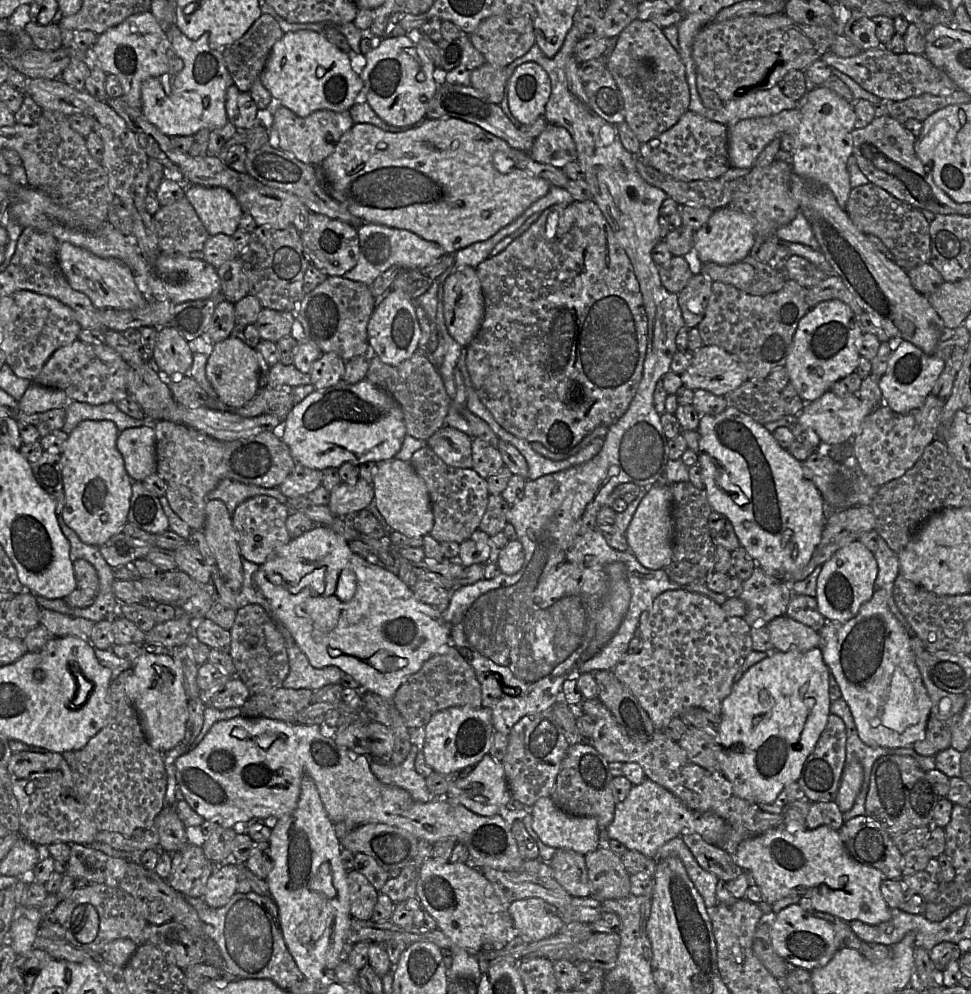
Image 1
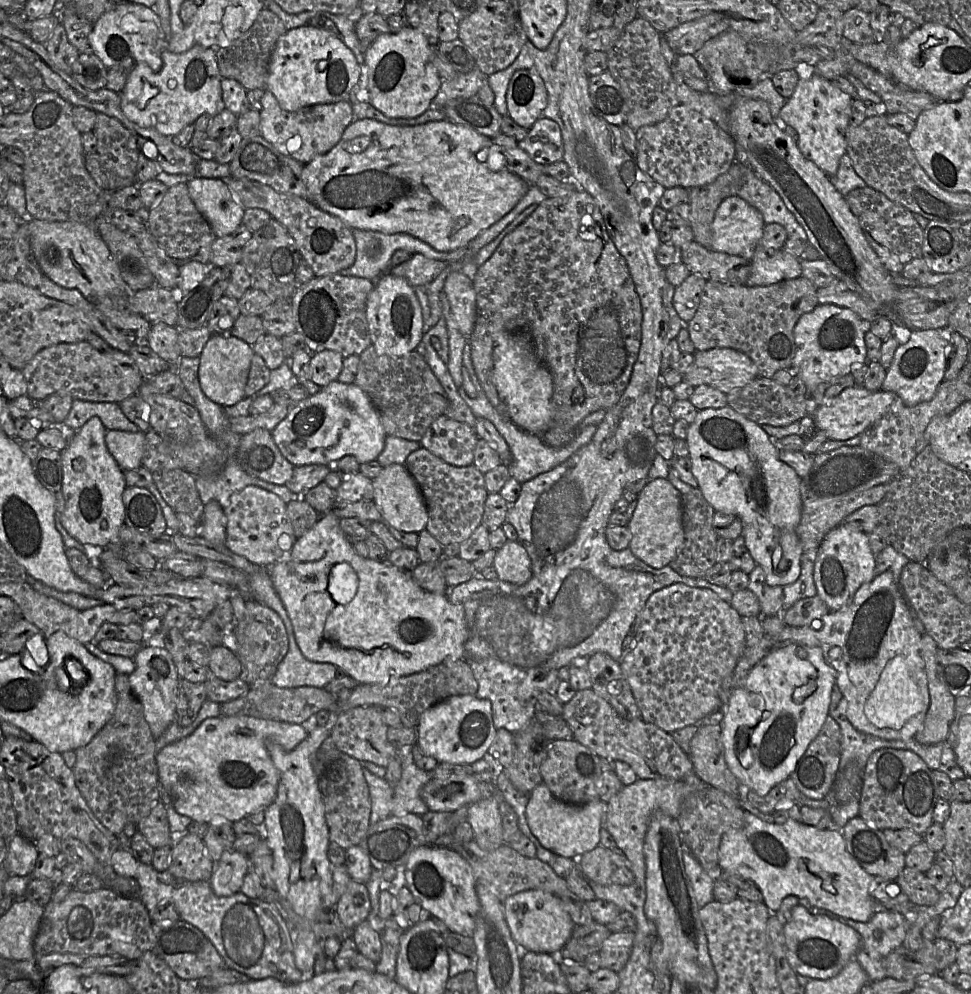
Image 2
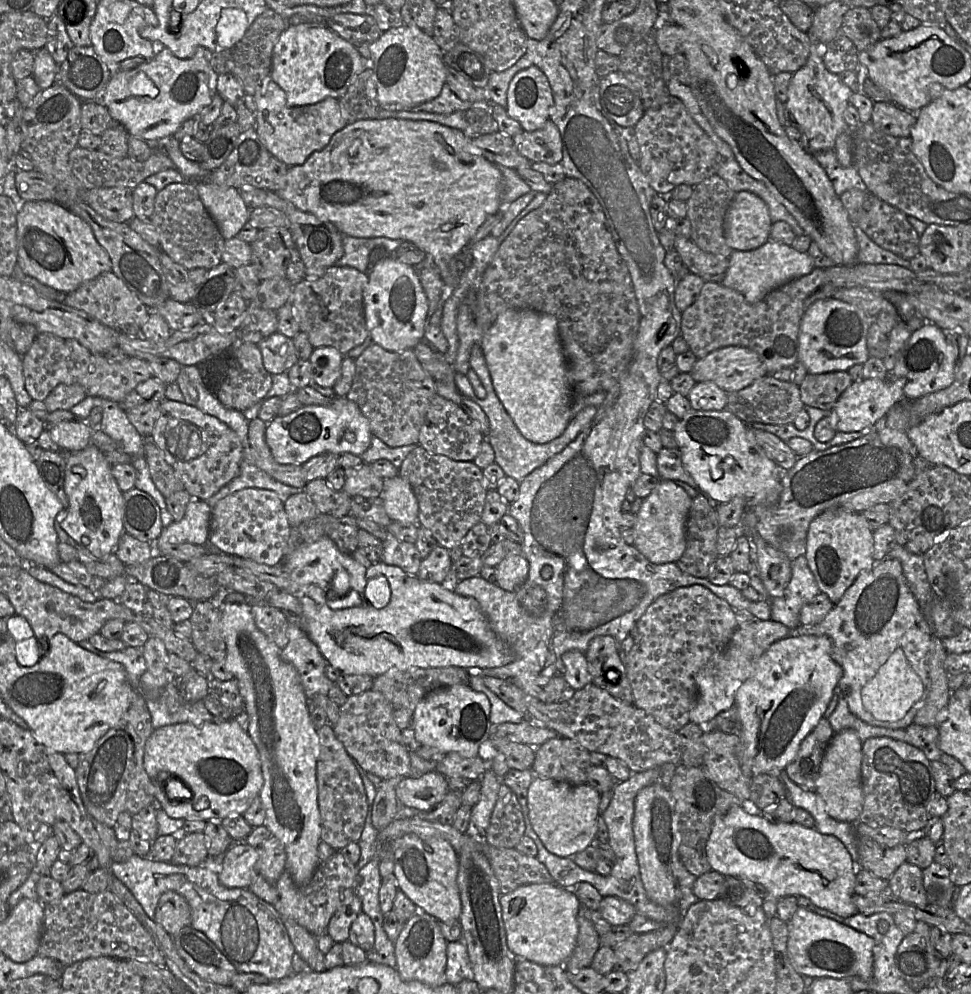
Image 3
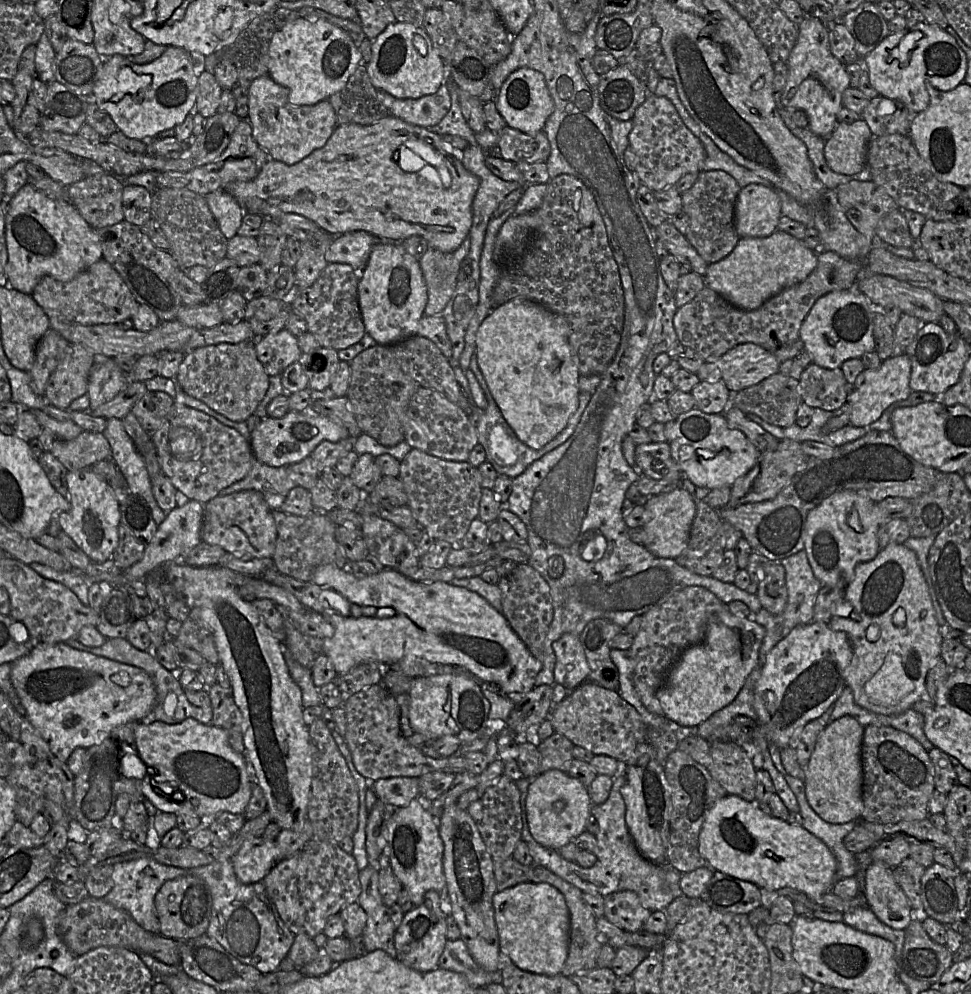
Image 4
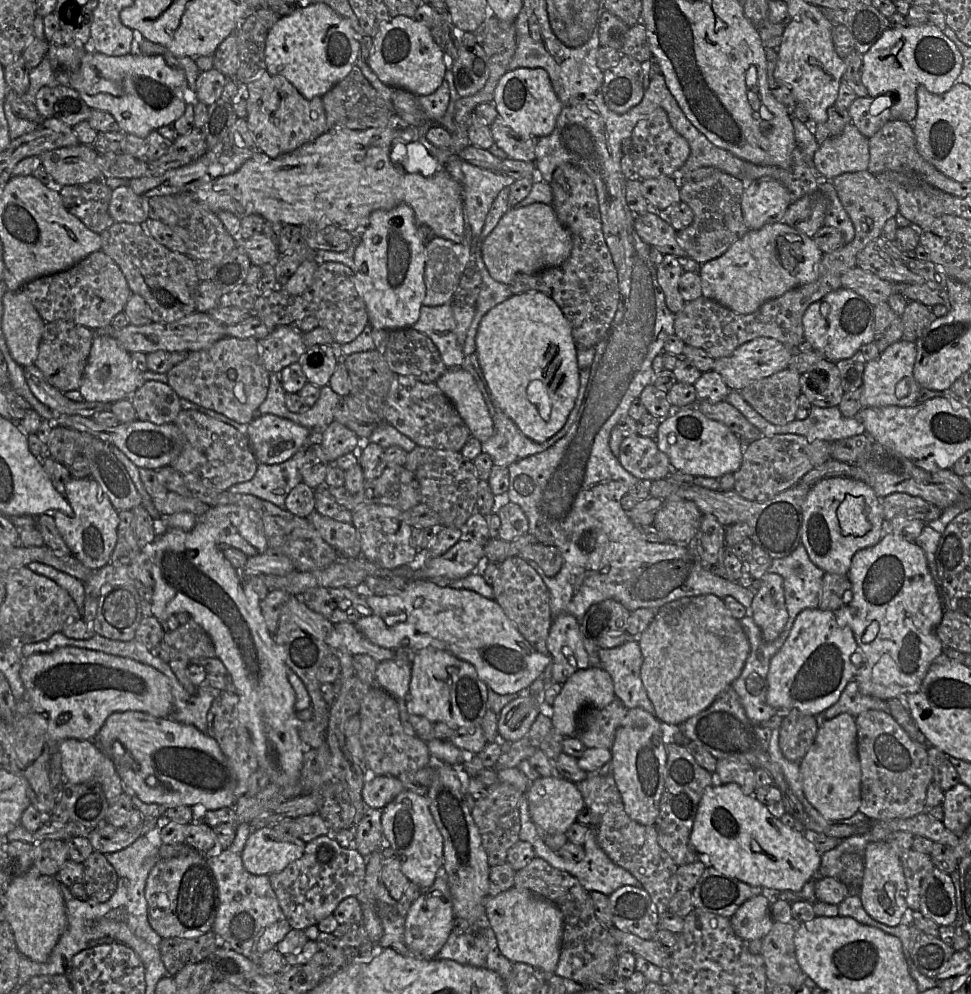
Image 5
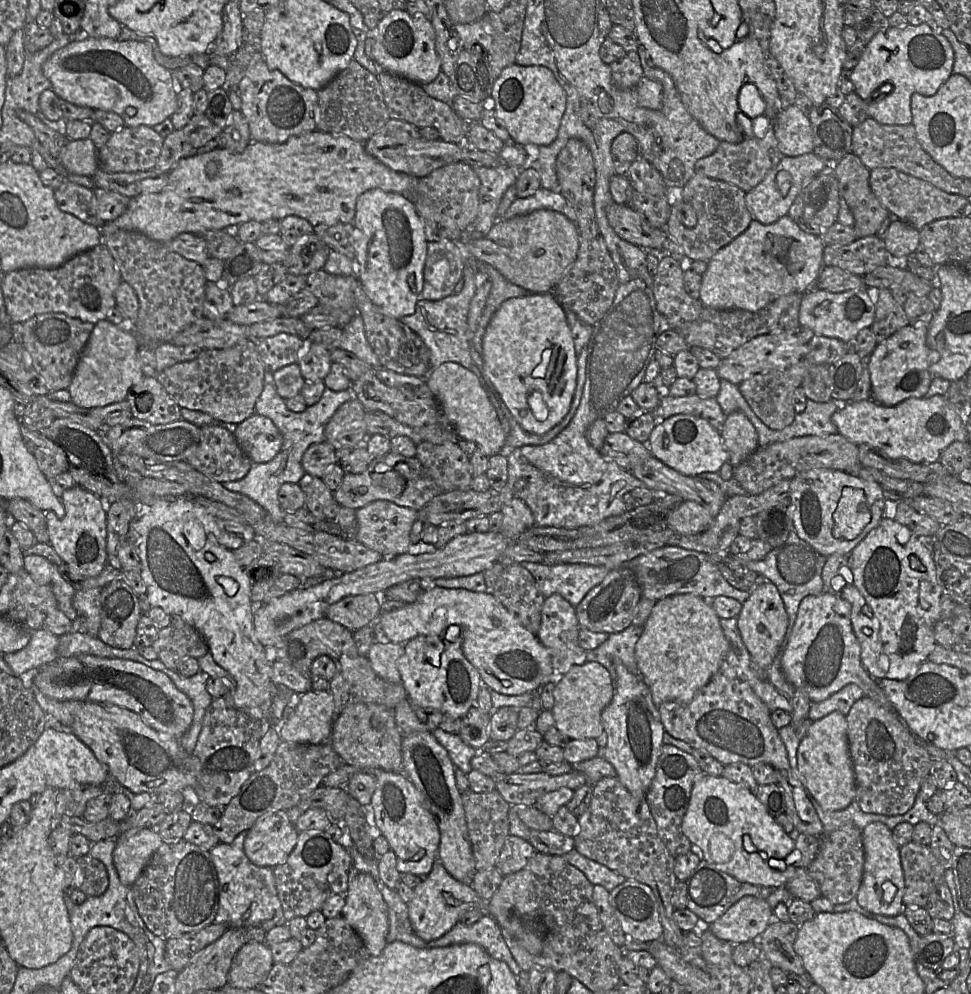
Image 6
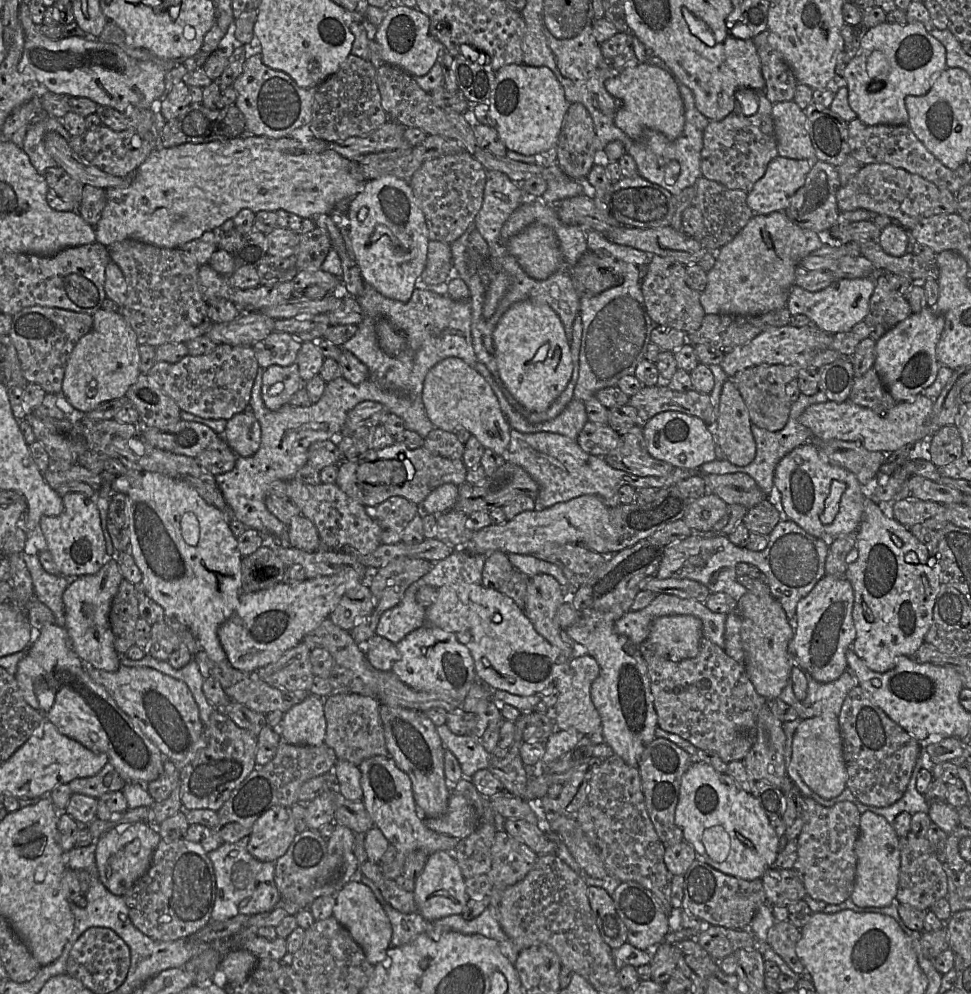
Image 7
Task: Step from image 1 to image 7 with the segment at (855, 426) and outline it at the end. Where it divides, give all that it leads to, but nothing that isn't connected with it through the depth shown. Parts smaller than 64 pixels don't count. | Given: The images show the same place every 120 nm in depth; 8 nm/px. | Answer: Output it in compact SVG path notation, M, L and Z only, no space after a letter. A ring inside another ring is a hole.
M928 306L909 315L876 341L873 368L897 403L915 399L935 381L941 367L936 349L943 329L944 317Z

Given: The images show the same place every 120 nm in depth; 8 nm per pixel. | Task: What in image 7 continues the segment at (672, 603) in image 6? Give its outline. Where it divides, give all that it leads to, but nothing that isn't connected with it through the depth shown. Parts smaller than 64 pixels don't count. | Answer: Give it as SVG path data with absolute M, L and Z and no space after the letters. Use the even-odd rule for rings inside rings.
M670 615L656 618L648 639L661 656L678 662L694 658L699 652L702 621L692 615Z

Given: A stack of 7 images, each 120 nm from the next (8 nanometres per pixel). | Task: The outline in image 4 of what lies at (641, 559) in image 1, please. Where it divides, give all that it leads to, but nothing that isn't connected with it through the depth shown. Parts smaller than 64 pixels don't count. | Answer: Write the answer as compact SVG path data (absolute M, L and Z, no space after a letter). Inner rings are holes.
M682 487L669 493L649 497L644 506L645 539L643 546L659 558L677 558L687 547L692 522L696 515L696 503Z

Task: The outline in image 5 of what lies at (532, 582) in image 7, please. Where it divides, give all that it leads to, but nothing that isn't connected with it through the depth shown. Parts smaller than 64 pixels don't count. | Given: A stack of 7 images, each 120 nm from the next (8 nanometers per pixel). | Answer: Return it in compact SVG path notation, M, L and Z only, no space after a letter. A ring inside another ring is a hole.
M561 614L552 621L546 645L552 659L552 679L556 683L563 684L576 671L591 666L579 621L570 614Z

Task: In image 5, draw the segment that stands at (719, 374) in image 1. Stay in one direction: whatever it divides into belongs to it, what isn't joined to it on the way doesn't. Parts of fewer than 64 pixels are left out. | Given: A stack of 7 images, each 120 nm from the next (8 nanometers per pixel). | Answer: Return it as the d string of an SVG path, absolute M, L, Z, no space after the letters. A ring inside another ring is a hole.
M759 337L739 346L730 356L716 359L713 370L719 373L730 390L741 391L750 384L787 369L793 351L780 341Z

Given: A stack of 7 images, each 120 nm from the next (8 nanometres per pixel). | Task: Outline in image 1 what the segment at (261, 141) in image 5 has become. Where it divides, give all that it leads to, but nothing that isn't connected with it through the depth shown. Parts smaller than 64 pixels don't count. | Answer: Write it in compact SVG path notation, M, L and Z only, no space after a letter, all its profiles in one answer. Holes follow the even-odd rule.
M279 106L273 113L272 127L279 137L279 149L289 152L299 161L319 166L333 153L341 137L354 125L349 111L334 112L318 110L306 117L299 117L284 106Z

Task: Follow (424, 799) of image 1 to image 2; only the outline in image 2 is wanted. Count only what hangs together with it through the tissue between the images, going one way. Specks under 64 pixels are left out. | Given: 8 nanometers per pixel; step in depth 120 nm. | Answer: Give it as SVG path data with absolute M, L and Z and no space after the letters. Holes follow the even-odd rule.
M405 745L397 749L397 756L401 759L402 774L399 782L394 787L390 786L384 778L372 774L361 764L362 773L370 792L370 825L393 816L416 814L422 817L425 813L431 812L423 801L421 793L424 786L433 778L433 770L424 771L416 766L413 760L412 747Z

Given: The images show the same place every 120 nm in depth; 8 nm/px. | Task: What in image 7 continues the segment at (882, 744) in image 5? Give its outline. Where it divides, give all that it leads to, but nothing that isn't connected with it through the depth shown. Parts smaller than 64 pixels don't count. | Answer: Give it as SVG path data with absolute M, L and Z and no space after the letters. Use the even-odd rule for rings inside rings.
M855 686L843 701L838 715L847 769L847 787L861 803L888 807L905 793L921 752L921 745L877 706L870 694Z

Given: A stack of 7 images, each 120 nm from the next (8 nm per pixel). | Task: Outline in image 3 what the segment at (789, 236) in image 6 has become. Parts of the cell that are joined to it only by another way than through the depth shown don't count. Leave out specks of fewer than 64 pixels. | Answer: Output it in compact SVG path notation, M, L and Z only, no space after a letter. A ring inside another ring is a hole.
M768 240L761 247L749 251L733 251L722 285L742 294L748 303L764 299L772 290L797 278L808 275L815 268L813 259L805 252L798 252L775 240Z

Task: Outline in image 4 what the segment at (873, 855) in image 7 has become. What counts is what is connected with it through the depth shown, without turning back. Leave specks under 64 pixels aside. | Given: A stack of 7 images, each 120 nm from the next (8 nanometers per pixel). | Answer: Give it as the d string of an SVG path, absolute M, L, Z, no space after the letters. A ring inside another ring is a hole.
M873 861L864 877L867 906L877 918L897 930L905 930L913 919L913 908L894 877L894 869Z

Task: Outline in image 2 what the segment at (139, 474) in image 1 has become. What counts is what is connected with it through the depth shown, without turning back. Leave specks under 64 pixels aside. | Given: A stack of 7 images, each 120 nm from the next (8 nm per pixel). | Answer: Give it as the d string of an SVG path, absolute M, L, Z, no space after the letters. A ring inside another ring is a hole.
M107 430L105 442L109 452L123 471L142 466L145 432Z

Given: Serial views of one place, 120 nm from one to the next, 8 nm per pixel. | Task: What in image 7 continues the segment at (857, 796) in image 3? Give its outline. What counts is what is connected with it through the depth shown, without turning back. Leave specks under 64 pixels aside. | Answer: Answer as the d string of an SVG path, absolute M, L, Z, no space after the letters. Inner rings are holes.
M824 711L819 716L800 721L793 737L792 763L806 785L822 798L835 798L846 789L847 769L843 756L843 743L837 715L832 711Z

